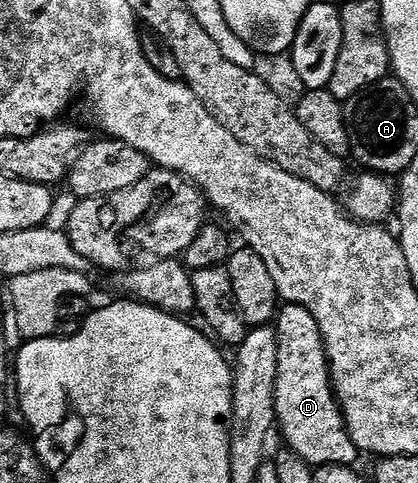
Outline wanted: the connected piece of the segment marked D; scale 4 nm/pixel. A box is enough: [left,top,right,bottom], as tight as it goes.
[274,303,358,467]

